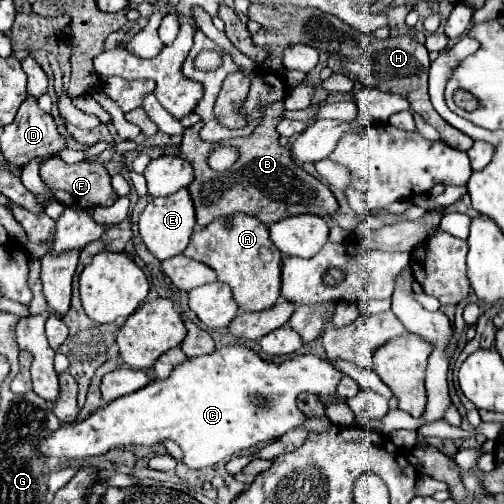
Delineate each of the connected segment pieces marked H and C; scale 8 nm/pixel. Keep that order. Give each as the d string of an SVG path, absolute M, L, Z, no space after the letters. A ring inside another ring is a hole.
M250 2L246 16L248 16L248 20L256 20L258 24L268 28L268 30L260 30L258 34L254 34L254 42L258 46L268 48L268 52L270 52L268 62L264 64L266 70L284 74L282 52L286 46L292 46L292 44L308 44L318 50L338 52L338 54L342 54L344 68L348 70L348 74L352 78L358 76L360 82L364 82L368 78L368 80L372 80L372 88L380 88L382 92L398 94L398 96L406 98L410 102L412 112L420 114L430 126L434 126L448 146L462 150L462 152L472 148L472 144L474 144L472 138L468 138L466 134L460 134L460 130L448 126L448 122L444 122L436 114L436 110L432 110L432 104L428 102L428 98L430 98L428 96L428 68L430 68L428 50L422 44L418 44L414 38L398 36L398 38L386 38L384 42L376 42L374 36L360 34L360 32L352 30L352 26L340 22L338 18L332 18L330 14L320 12L318 8L298 8L292 4L266 6L266 4L258 4L258 2Z
M226 346L220 350L214 350L208 356L188 358L166 380L154 380L148 386L136 390L134 394L128 394L124 398L116 398L104 408L98 408L90 418L82 422L62 424L60 430L50 434L44 442L40 442L40 454L46 458L56 460L76 460L86 456L100 456L108 452L110 448L132 448L132 446L156 446L164 442L166 438L174 440L182 450L182 462L190 468L208 468L222 460L230 460L232 456L260 444L260 442L272 442L286 434L292 428L306 426L308 432L326 430L330 426L328 418L306 418L298 406L296 396L300 392L312 392L320 398L334 396L336 386L340 382L342 374L326 360L320 360L318 356L306 354L296 356L292 360L286 360L282 364L270 364L264 362L258 354L254 354L246 346ZM260 394L264 398L270 398L270 406L256 406L252 398Z

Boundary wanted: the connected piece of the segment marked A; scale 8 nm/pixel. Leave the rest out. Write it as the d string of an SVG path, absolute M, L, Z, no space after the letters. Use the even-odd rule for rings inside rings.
M246 214L218 218L192 234L184 254L188 258L194 258L210 266L218 274L218 280L230 286L232 296L240 310L260 312L276 304L280 270L282 270L282 254L270 240L268 226L262 224L258 218L246 216Z

